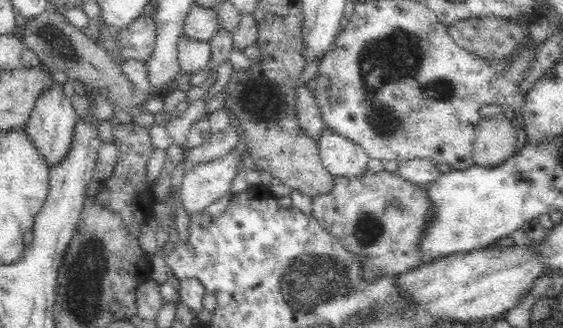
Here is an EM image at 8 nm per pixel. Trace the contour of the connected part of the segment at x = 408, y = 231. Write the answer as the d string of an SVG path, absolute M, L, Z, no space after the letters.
M367 171L362 178L334 177L330 194L312 198L312 216L348 252L359 258L359 278L363 282L376 282L422 266L415 246L429 211L425 187L410 184L397 171Z

